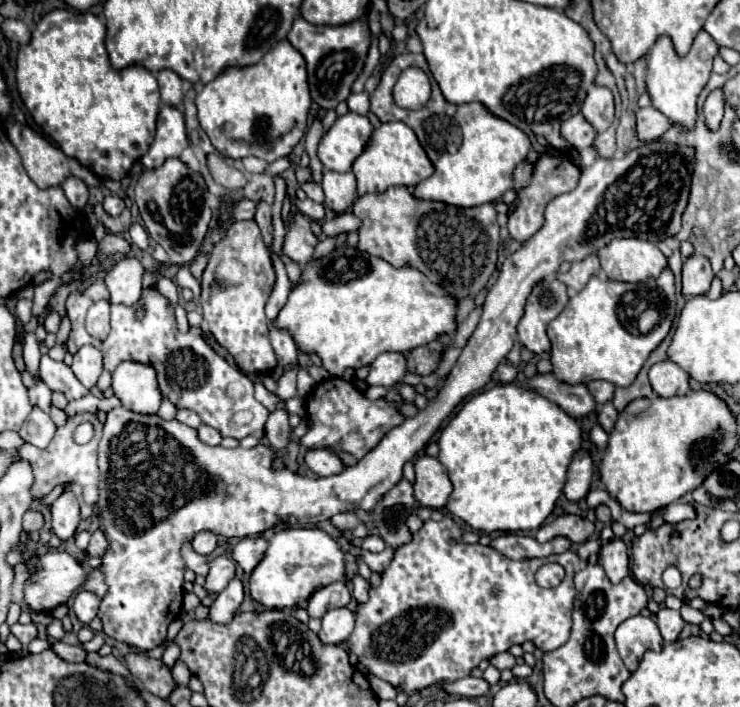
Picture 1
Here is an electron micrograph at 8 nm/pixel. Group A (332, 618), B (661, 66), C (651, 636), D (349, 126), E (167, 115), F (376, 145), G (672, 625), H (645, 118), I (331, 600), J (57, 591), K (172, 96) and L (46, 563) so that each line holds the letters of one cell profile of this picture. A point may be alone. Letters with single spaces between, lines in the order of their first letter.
A
B
C
D
E
F
G
H
I
J L
K

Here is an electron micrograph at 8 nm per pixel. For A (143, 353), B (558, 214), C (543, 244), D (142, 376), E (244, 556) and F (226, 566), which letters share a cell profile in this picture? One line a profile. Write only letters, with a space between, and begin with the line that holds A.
A
B C
D
E
F

